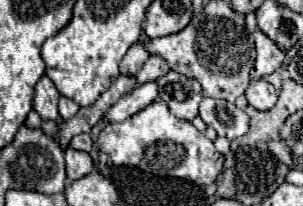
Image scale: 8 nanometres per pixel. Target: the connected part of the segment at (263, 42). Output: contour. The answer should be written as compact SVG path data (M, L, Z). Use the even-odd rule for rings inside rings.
M255 30L255 48L257 48L257 60L255 60L255 66L251 70L251 78L253 80L259 80L263 76L269 76L273 74L281 64L283 64L283 58L285 58L285 52L279 50L275 46L275 42L271 42L261 30Z

